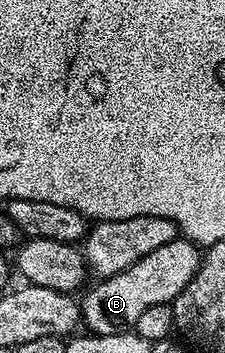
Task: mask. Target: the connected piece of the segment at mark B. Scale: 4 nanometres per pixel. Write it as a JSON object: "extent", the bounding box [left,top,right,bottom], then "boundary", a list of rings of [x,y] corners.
{"extent":[79,237,202,335],"boundary":[[[178,237],[154,253],[146,253],[142,261],[130,265],[130,269],[119,271],[109,279],[101,279],[83,292],[84,299],[79,300],[82,323],[94,335],[122,335],[135,328],[138,317],[150,305],[171,304],[172,300],[190,285],[194,273],[198,273],[202,251],[192,240]]]}

